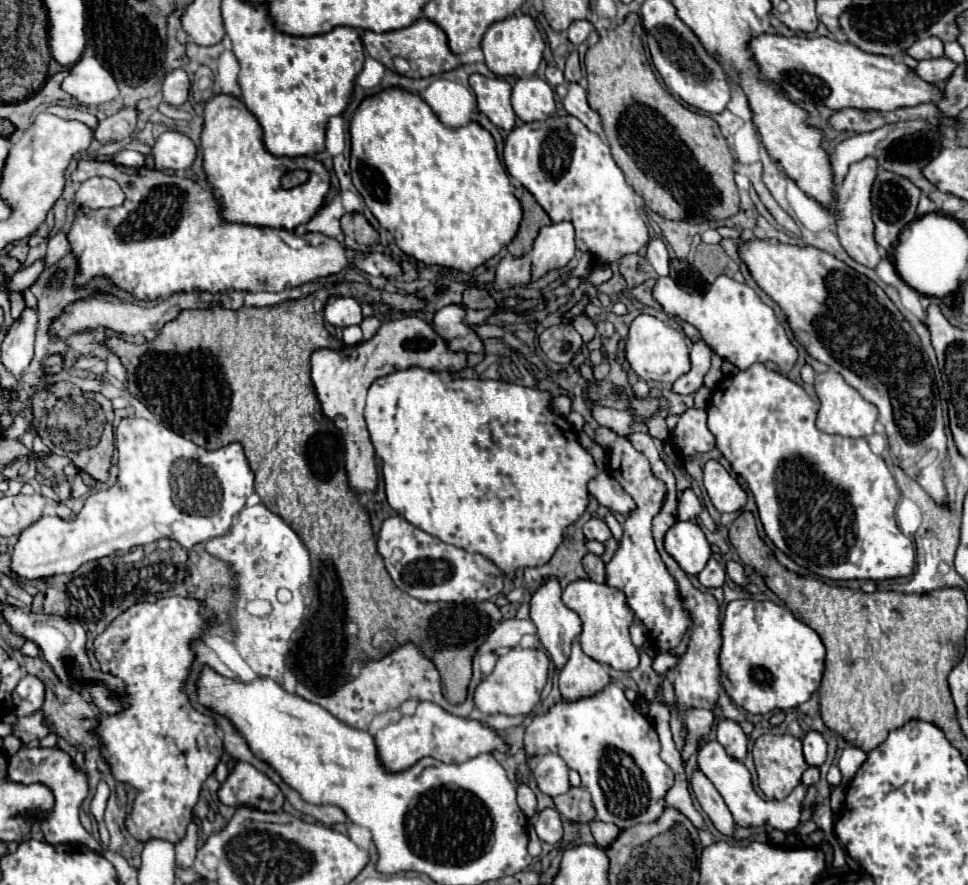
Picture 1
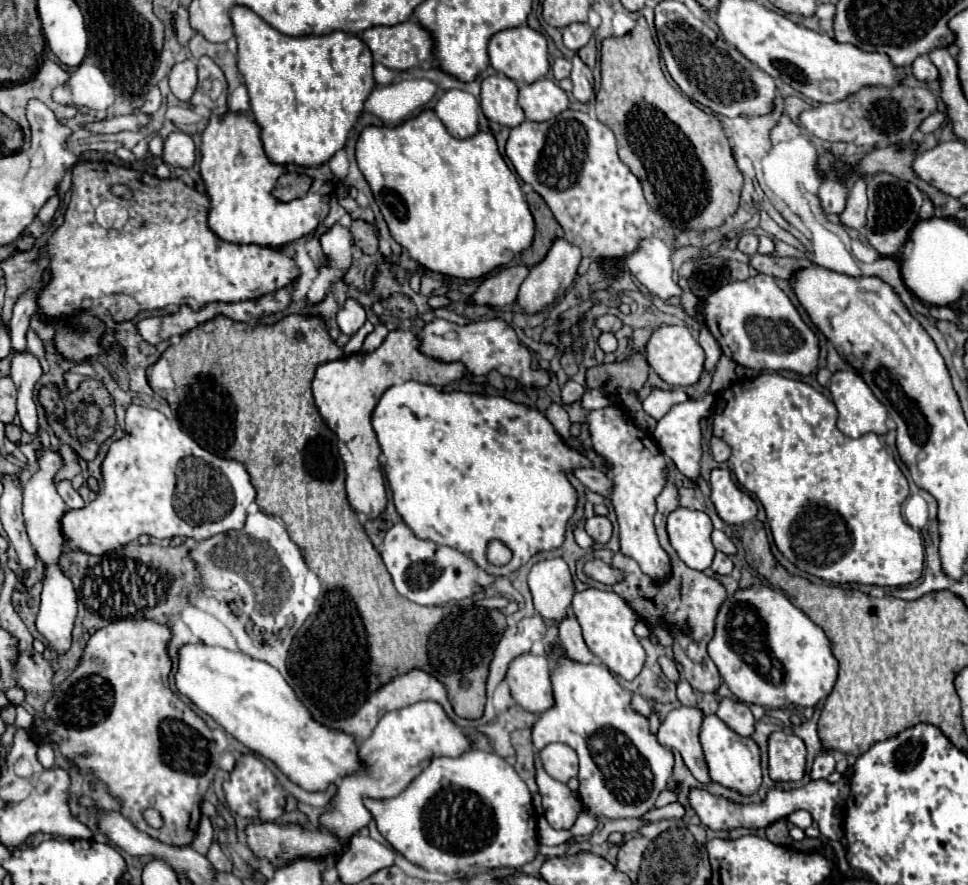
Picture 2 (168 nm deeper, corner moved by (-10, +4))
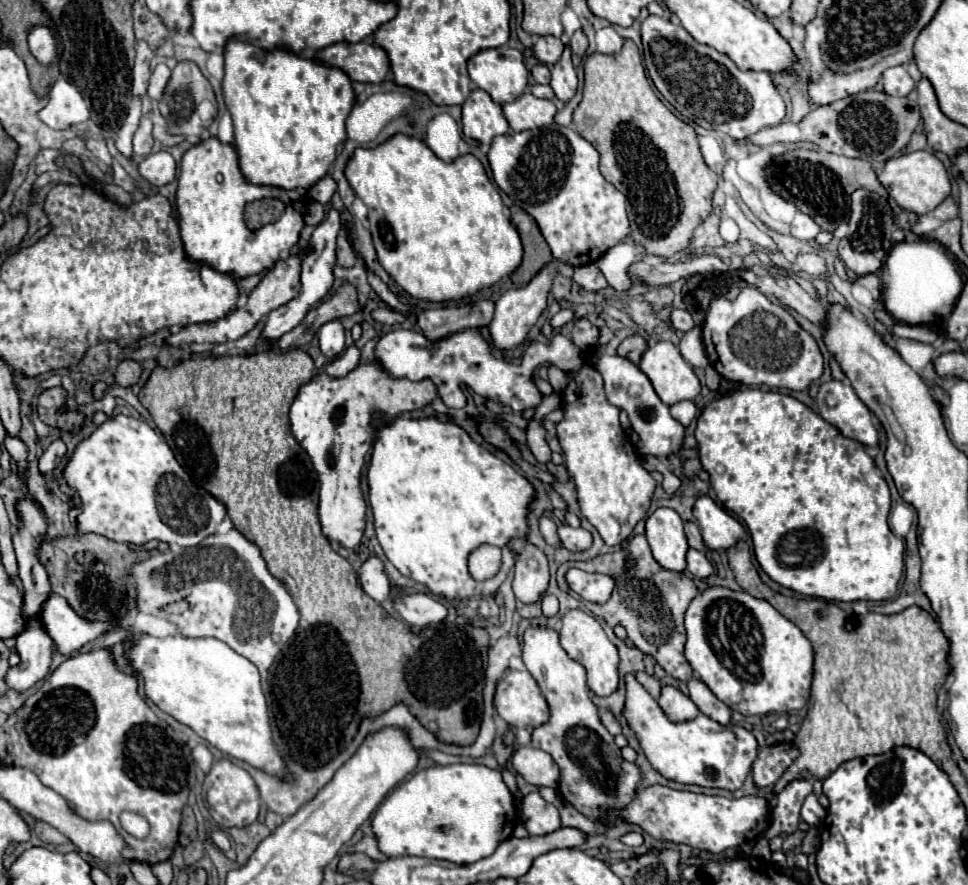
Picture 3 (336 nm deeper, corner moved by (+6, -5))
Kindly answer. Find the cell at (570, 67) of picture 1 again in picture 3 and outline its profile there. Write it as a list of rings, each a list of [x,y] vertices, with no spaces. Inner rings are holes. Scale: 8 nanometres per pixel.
[[[576,30],[576,32],[570,36],[568,46],[572,48],[574,64],[578,66],[578,64],[580,64],[580,60],[582,60],[582,56],[584,56],[584,52],[586,52],[586,48],[588,48],[588,38],[584,36],[584,32],[582,32],[582,30]]]

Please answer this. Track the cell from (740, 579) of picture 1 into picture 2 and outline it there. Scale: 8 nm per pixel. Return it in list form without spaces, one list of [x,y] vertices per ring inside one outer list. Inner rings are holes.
[[[712,531],[712,543],[718,551],[724,551],[726,555],[734,555],[736,547],[734,543],[728,539],[728,535],[724,531]]]

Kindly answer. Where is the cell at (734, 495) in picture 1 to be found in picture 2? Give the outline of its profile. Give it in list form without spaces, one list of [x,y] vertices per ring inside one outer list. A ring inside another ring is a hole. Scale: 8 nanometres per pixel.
[[[714,469],[710,477],[712,503],[720,519],[728,525],[742,525],[756,517],[756,503],[736,487],[728,469]]]

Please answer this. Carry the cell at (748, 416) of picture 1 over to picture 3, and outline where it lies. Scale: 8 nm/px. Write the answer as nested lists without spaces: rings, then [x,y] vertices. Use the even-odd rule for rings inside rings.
[[[744,388],[734,394],[722,396],[714,402],[710,402],[702,414],[698,416],[696,426],[696,442],[700,450],[700,462],[702,468],[710,474],[710,484],[718,496],[718,500],[732,512],[736,512],[748,526],[752,534],[754,554],[762,570],[784,588],[790,588],[794,592],[800,592],[804,596],[822,598],[822,600],[840,600],[840,602],[852,602],[852,600],[890,600],[898,592],[898,582],[904,572],[904,542],[894,536],[888,528],[888,512],[890,512],[890,490],[886,480],[880,476],[874,460],[866,454],[864,446],[858,440],[844,438],[832,424],[828,424],[822,416],[812,412],[808,406],[798,402],[796,398],[780,392],[764,392],[760,388]]]

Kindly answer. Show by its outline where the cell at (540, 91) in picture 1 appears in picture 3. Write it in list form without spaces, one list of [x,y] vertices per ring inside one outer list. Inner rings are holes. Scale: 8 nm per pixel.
[[[524,92],[514,102],[504,104],[502,110],[514,132],[548,126],[554,122],[554,114],[556,114],[556,106],[550,100],[536,98],[530,92]]]

